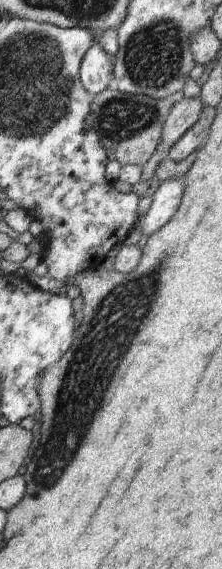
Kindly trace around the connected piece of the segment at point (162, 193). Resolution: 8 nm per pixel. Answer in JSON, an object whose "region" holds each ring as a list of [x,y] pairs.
{"region":[[[173,177],[160,181],[159,187],[154,192],[152,205],[145,218],[137,224],[142,228],[142,235],[151,236],[159,230],[181,204],[183,198],[183,177]]]}

